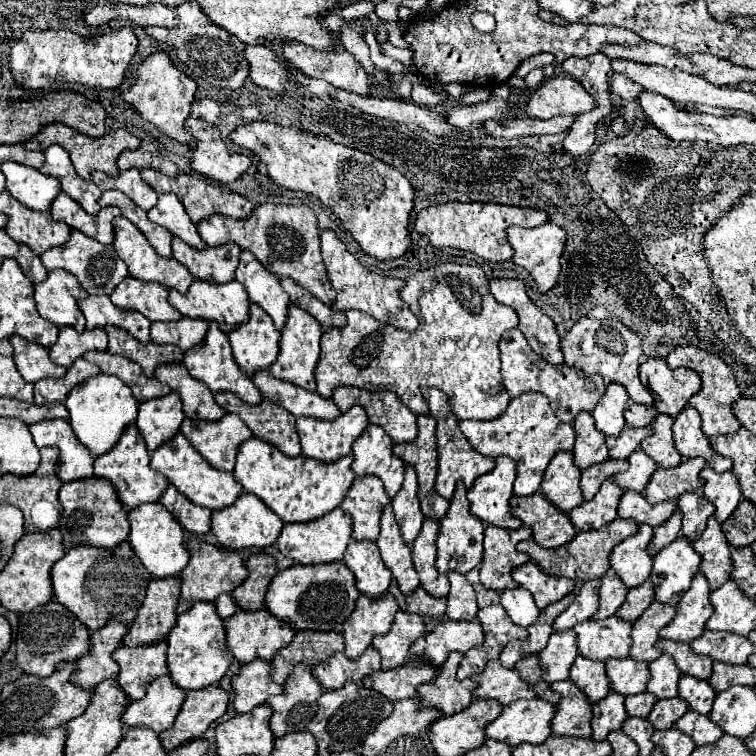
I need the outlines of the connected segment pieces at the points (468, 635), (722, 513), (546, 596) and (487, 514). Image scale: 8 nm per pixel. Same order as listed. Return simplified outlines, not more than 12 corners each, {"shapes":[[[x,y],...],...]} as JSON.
{"shapes":[[[443,619],[411,657],[441,667],[449,653],[483,645],[479,619]],[[705,467],[703,497],[723,523],[737,509],[741,489],[733,471]],[[533,561],[517,567],[513,579],[531,591],[535,605],[573,593],[575,581],[545,575]],[[497,457],[467,499],[487,525],[519,529],[511,515],[515,463]]]}

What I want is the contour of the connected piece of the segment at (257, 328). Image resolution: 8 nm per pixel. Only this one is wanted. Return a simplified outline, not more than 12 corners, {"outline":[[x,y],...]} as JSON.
{"outline":[[251,303],[249,321],[229,333],[247,377],[269,369],[281,333]]}

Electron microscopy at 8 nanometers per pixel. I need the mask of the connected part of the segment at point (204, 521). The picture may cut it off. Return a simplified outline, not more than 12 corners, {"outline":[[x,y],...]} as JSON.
{"outline":[[173,485],[159,503],[185,531],[205,535],[211,511],[181,497]]}

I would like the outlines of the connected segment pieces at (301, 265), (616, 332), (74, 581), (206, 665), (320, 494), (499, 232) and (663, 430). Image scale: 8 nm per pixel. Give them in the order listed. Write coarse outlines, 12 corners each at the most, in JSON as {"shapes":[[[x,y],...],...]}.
{"shapes":[[[265,203],[245,221],[211,215],[207,247],[237,243],[327,307],[315,213]],[[579,319],[561,339],[569,367],[653,405],[641,339],[619,319]],[[127,541],[65,551],[55,601],[91,633],[129,627],[151,575]],[[195,603],[167,637],[185,691],[217,683],[233,661],[213,603]],[[251,437],[233,475],[283,523],[341,505],[351,455],[291,459]],[[445,203],[423,209],[415,231],[437,249],[489,263],[513,257],[507,227],[539,227],[545,211]],[[657,415],[641,449],[659,467],[677,467],[673,419]]]}

